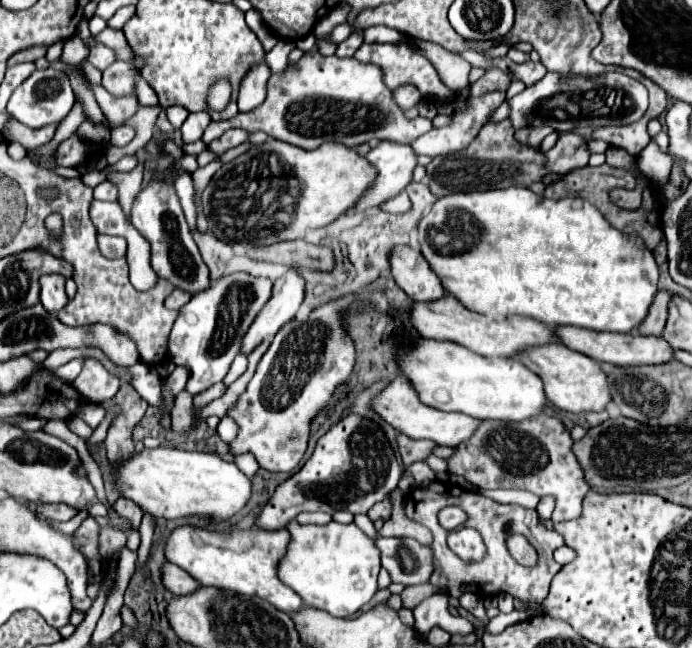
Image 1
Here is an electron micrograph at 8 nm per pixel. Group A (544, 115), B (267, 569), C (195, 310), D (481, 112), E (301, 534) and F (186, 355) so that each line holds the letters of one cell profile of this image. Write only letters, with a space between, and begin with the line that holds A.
A
B
C F
D
E

